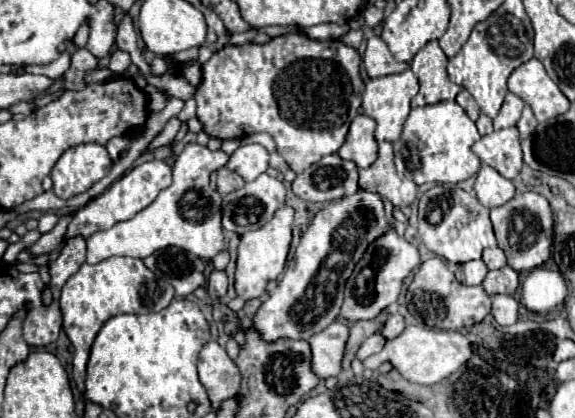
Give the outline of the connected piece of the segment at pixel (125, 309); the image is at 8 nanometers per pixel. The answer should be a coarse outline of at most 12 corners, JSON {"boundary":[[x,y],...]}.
{"boundary":[[137,258],[83,264],[61,288],[73,380],[101,326],[161,312],[175,290]]}

